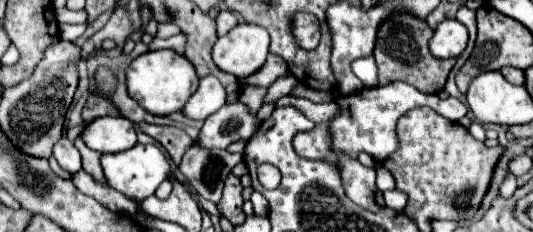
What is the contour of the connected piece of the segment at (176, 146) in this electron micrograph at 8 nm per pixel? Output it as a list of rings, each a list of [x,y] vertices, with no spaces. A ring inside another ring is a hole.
[[[139,122],[137,126],[141,128],[141,132],[153,136],[169,152],[169,156],[175,164],[181,162],[181,156],[193,144],[191,136],[177,126],[155,126],[155,124],[147,124],[147,122]]]

